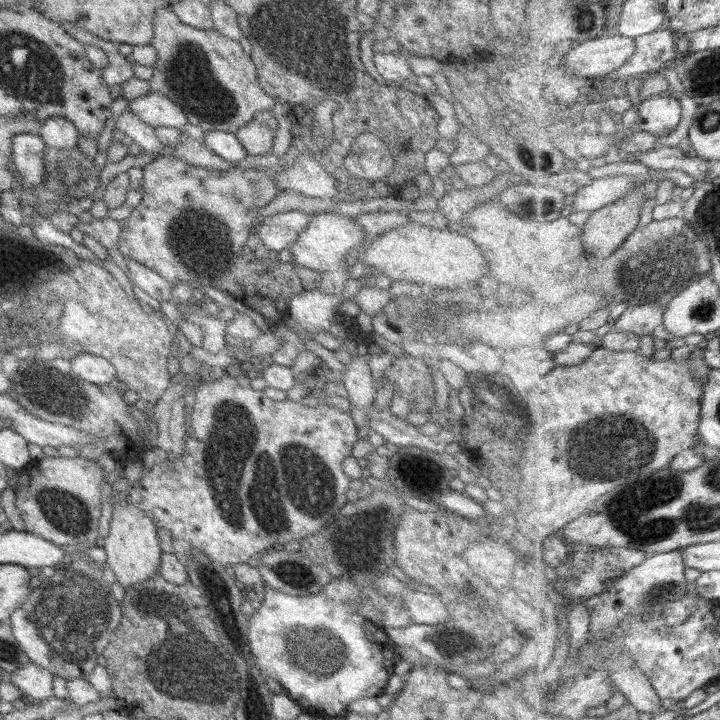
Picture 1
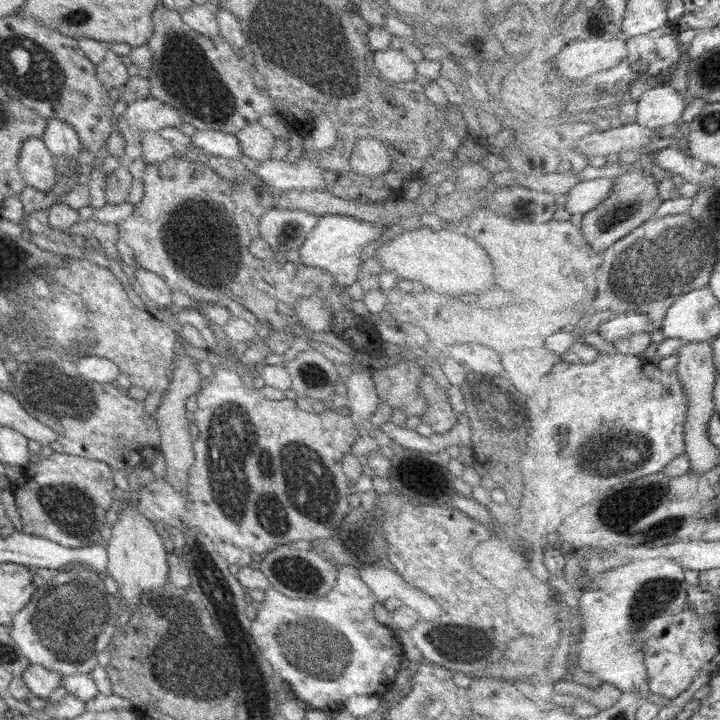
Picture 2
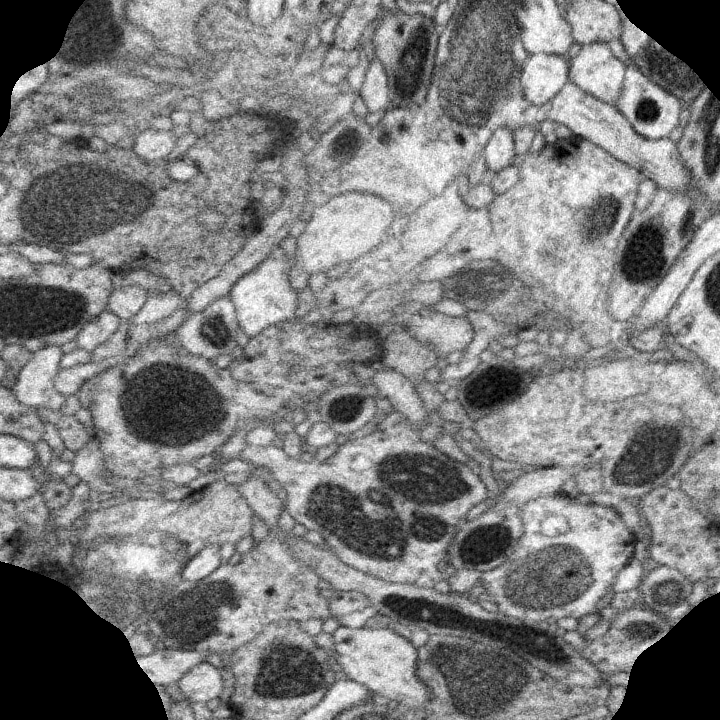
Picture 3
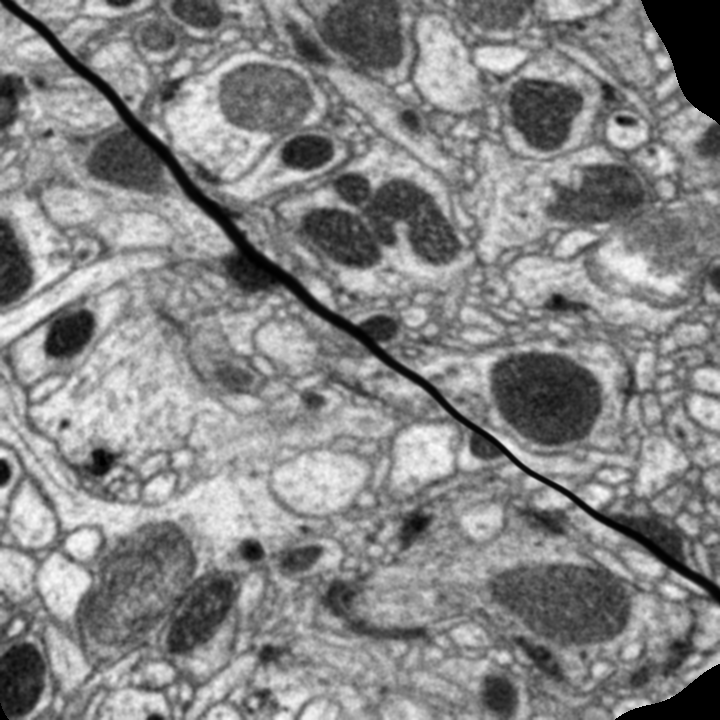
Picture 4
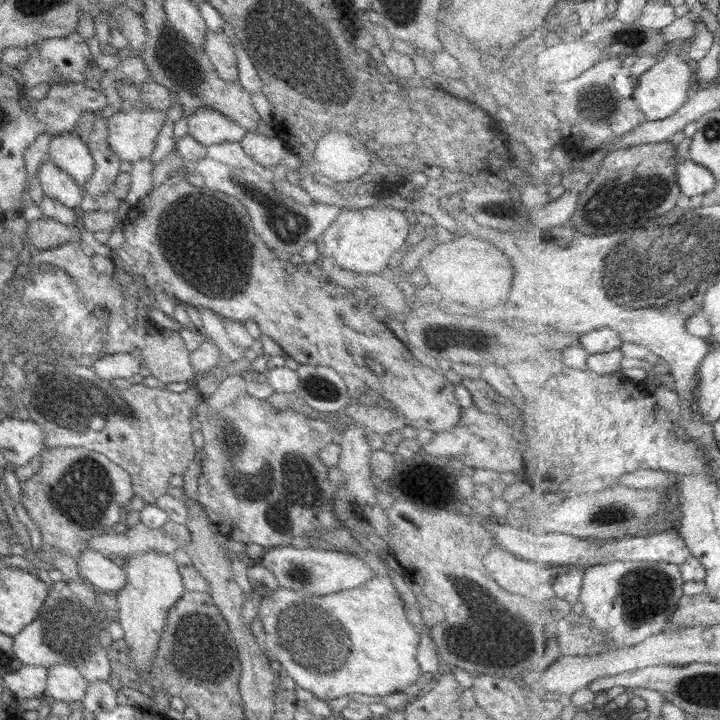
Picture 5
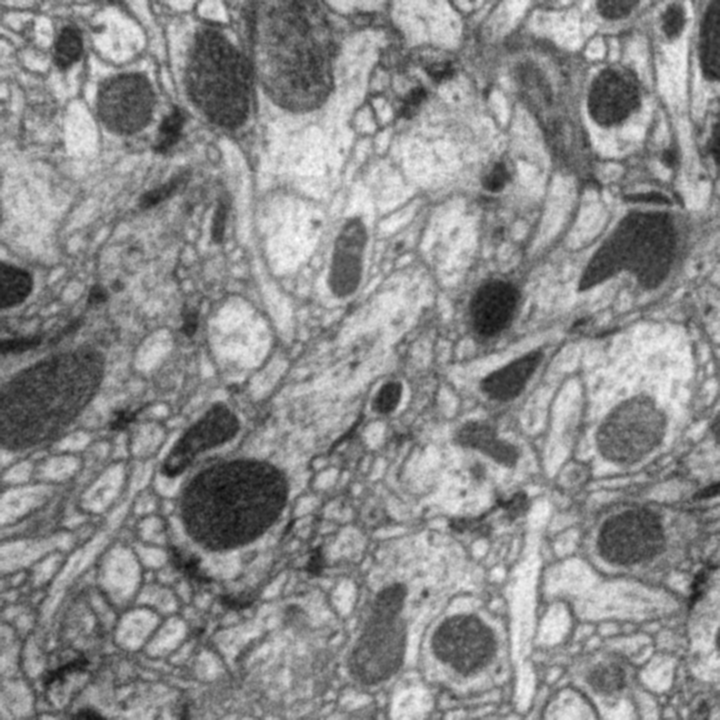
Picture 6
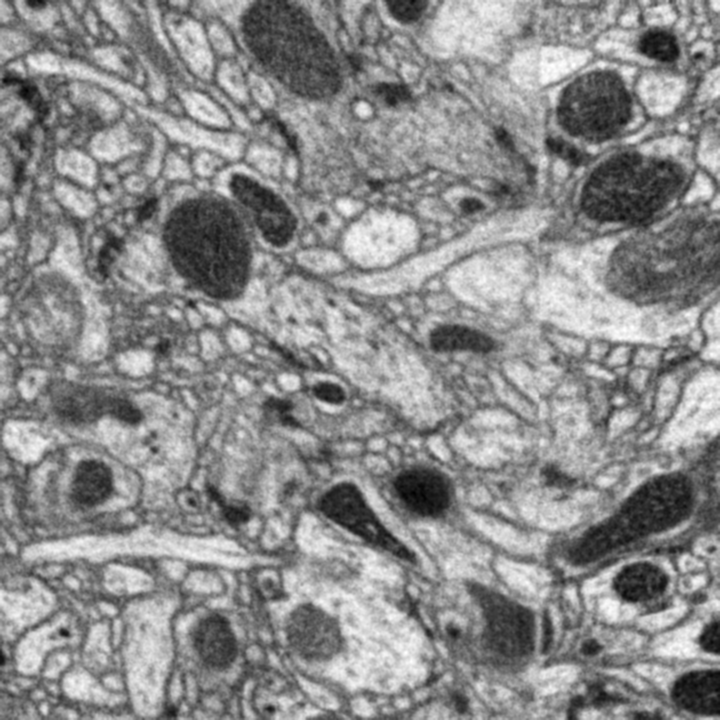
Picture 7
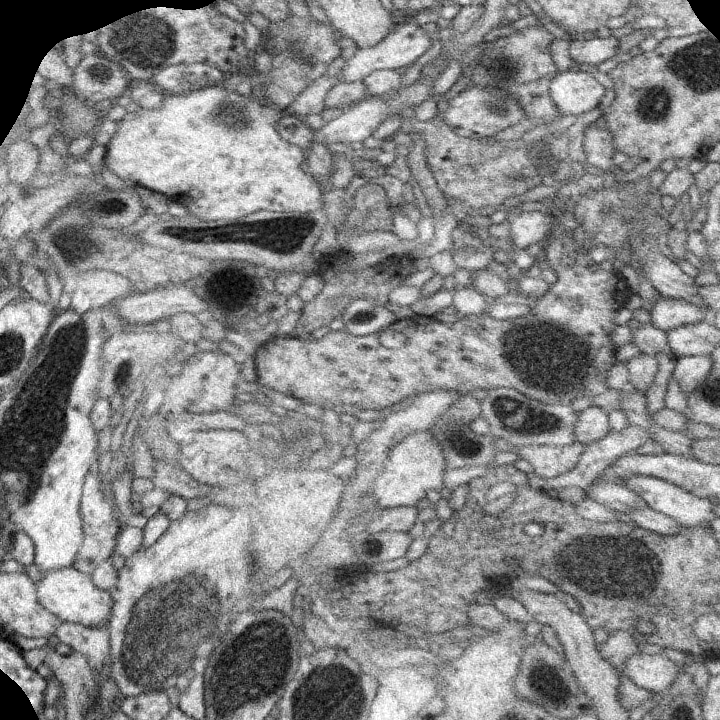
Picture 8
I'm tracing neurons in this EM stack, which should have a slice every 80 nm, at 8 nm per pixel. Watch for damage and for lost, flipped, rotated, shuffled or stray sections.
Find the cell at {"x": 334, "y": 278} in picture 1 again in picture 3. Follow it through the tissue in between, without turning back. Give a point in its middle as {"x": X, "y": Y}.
{"x": 263, "y": 298}

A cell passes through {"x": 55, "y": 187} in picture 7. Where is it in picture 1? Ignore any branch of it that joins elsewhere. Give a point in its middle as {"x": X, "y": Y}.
{"x": 28, "y": 150}

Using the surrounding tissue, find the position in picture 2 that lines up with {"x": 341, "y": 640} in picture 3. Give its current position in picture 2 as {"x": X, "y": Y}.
{"x": 132, "y": 524}

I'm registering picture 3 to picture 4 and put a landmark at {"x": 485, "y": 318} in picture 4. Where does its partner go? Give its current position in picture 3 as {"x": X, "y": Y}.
{"x": 258, "y": 457}

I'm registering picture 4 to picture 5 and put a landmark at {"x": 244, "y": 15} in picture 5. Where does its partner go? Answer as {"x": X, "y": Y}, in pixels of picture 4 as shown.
{"x": 631, "y": 602}

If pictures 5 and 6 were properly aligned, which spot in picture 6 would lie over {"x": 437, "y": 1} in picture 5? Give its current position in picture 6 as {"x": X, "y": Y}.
{"x": 9, "y": 252}

